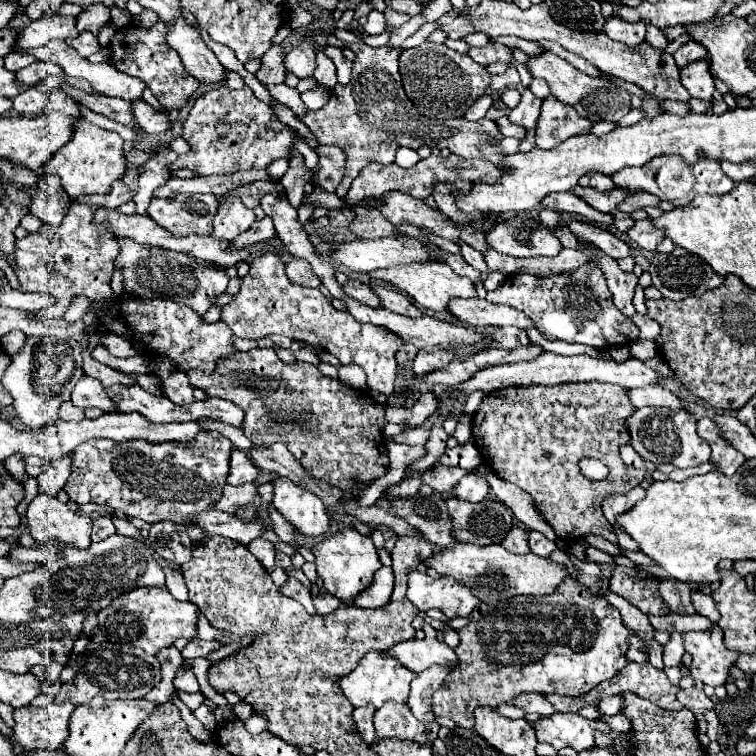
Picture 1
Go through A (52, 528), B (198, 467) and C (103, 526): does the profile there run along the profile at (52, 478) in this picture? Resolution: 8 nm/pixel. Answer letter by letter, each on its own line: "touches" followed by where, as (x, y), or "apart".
A: touches (47, 495)
B: touches (70, 470)
C: apart

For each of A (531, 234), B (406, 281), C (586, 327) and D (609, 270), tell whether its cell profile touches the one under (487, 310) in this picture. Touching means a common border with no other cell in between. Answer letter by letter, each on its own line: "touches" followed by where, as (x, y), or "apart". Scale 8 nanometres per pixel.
A: apart
B: touches (458, 297)
C: touches (512, 307)
D: apart

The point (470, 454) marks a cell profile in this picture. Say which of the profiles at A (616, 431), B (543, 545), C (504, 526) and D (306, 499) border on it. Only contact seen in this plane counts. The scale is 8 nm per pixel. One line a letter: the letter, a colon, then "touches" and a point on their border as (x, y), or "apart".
A: touches (479, 450)
B: apart
C: apart
D: apart

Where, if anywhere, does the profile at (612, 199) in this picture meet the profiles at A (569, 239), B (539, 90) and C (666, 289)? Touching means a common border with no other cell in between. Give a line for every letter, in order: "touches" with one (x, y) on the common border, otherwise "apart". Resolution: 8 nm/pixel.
A: apart
B: apart
C: apart

